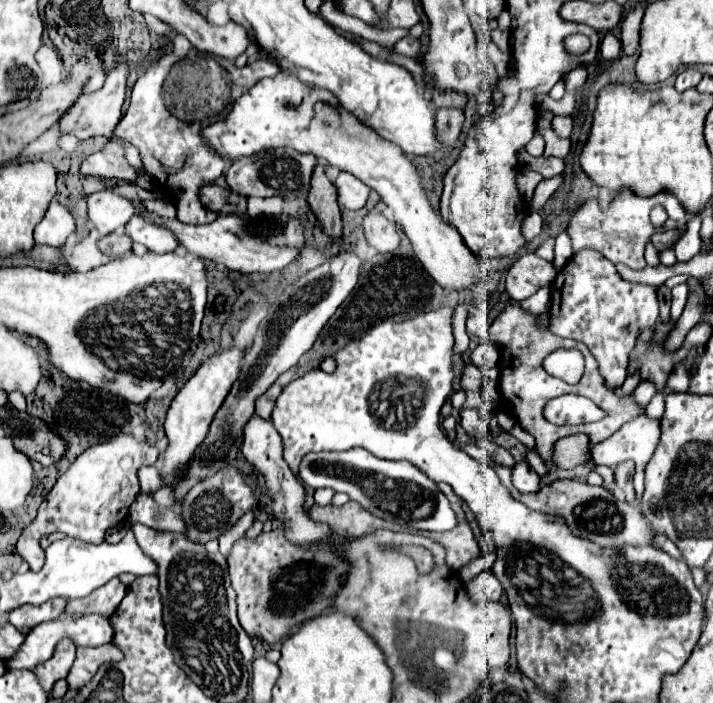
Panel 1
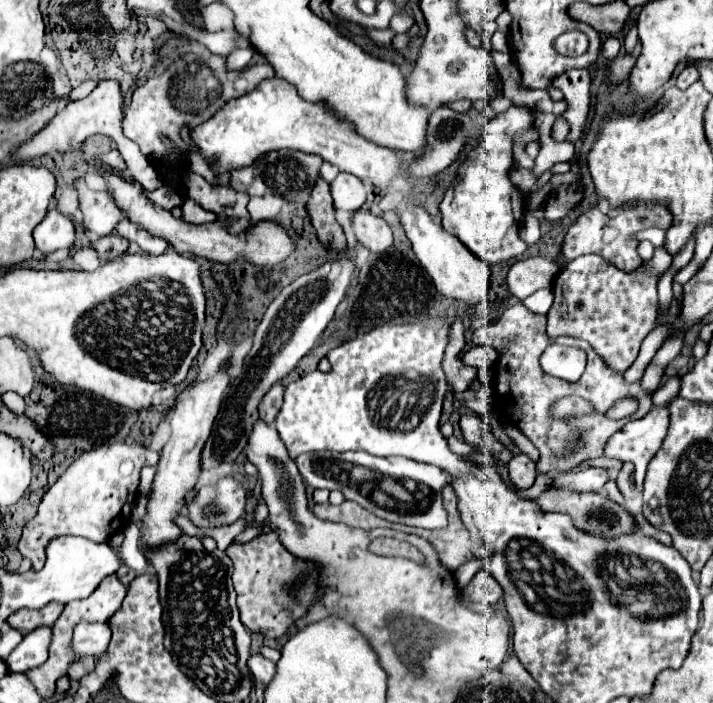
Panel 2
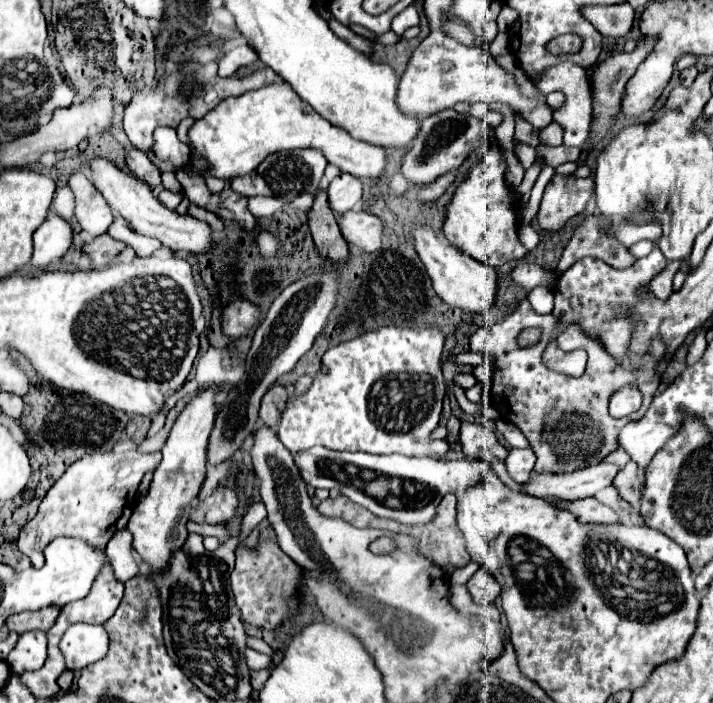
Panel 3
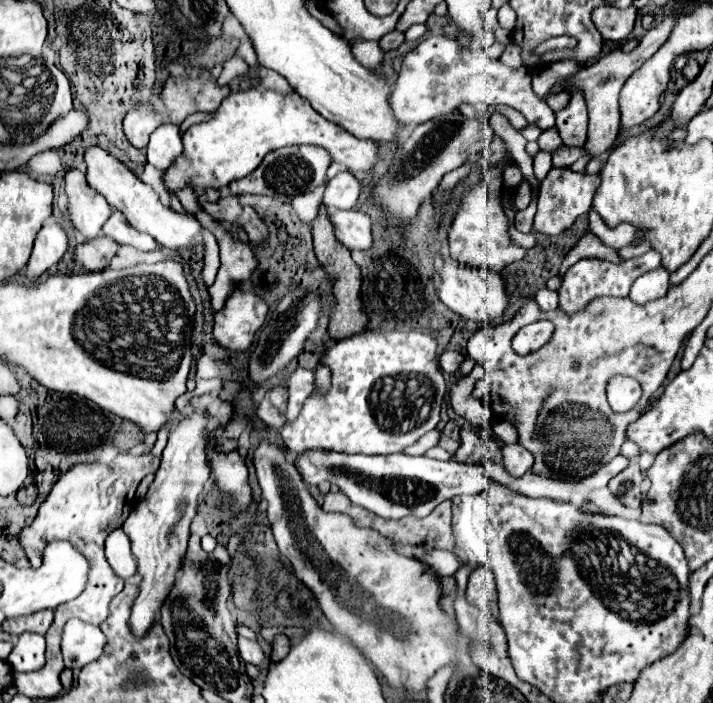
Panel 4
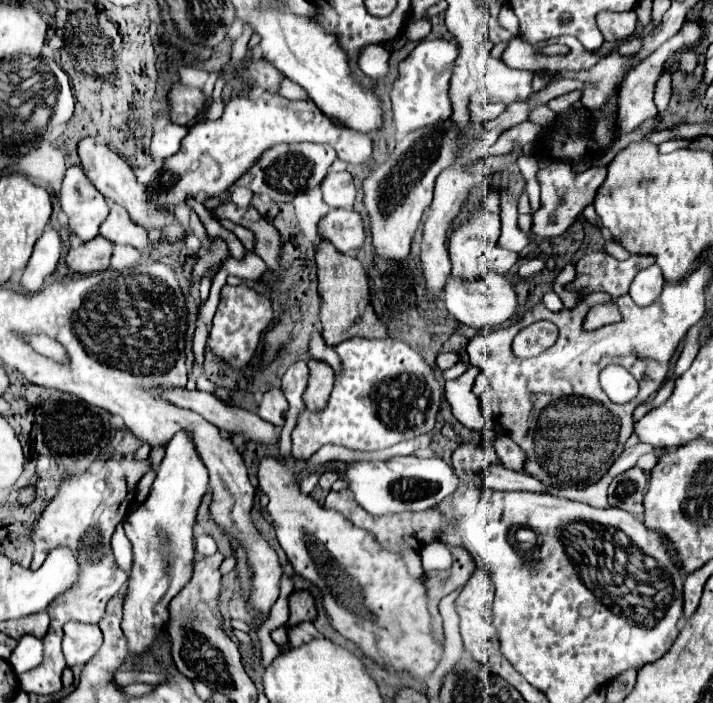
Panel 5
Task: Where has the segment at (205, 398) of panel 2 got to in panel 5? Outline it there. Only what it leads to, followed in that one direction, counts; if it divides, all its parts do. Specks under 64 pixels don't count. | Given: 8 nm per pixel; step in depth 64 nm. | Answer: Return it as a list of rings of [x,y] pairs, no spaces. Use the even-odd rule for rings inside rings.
[[[178,432],[170,444],[166,446],[166,458],[162,460],[156,480],[152,484],[150,496],[146,502],[126,520],[124,530],[126,536],[132,542],[134,548],[134,564],[128,578],[128,588],[124,596],[124,618],[122,618],[122,630],[128,640],[128,652],[134,658],[134,670],[140,670],[142,656],[152,648],[156,638],[164,632],[164,624],[168,624],[168,604],[188,584],[188,576],[192,576],[192,556],[194,556],[194,522],[196,522],[196,510],[202,502],[202,496],[208,490],[208,470],[204,468],[190,436],[186,432]]]

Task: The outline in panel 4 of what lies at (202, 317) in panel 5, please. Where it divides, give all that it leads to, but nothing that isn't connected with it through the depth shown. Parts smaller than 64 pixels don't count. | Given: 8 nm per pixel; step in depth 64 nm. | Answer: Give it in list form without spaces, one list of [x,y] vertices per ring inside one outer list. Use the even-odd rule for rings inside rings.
[[[210,286],[208,288],[210,306],[212,306],[214,312],[218,312],[224,306],[224,302],[226,302],[226,298],[228,298],[230,292],[232,292],[232,286]]]

